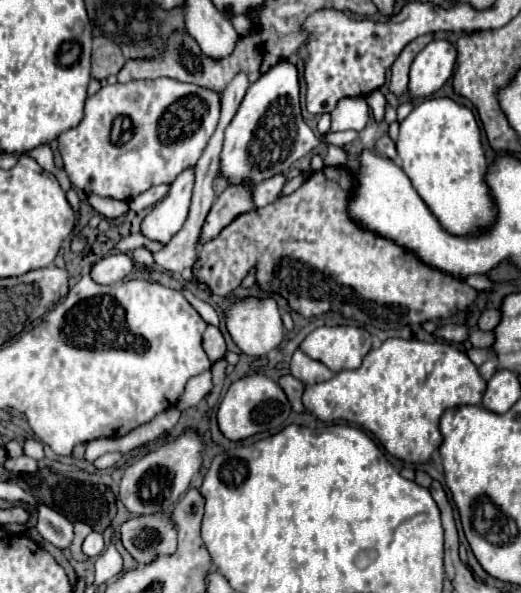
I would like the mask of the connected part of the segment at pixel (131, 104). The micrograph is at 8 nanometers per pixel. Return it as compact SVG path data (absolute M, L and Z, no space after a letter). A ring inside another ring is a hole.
M160 77L154 81L132 81L104 85L96 95L86 99L84 119L58 137L64 169L74 187L92 191L100 197L130 201L160 183L172 183L178 173L194 165L204 153L220 117L220 95L204 87Z

